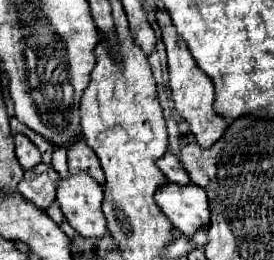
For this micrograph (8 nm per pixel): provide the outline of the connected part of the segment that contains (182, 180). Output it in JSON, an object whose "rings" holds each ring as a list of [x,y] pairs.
{"rings":[[[166,153],[164,159],[160,159],[158,167],[164,171],[164,175],[168,177],[170,183],[178,183],[178,185],[190,185],[190,175],[186,173],[186,169],[182,167],[182,163],[178,161],[178,157],[174,153]]]}

